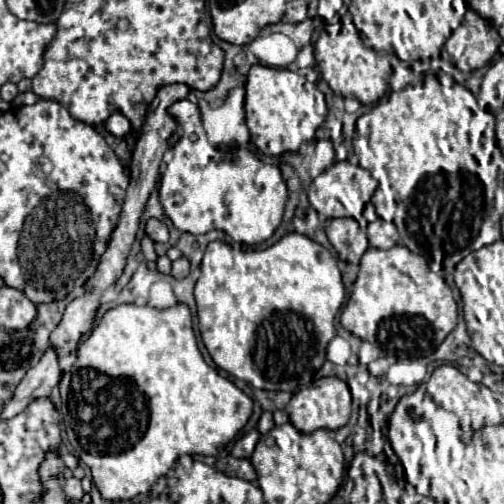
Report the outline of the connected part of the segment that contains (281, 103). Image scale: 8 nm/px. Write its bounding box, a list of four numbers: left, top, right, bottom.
[246,66,327,156]

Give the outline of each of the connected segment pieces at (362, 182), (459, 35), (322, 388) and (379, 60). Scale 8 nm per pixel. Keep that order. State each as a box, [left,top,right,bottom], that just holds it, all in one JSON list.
[[308,160,378,226],[446,9,500,72],[286,376,352,434],[314,12,392,104]]

